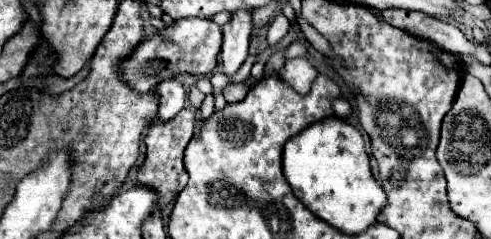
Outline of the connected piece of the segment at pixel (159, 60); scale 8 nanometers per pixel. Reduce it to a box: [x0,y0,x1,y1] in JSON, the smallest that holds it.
[119,19,221,93]

